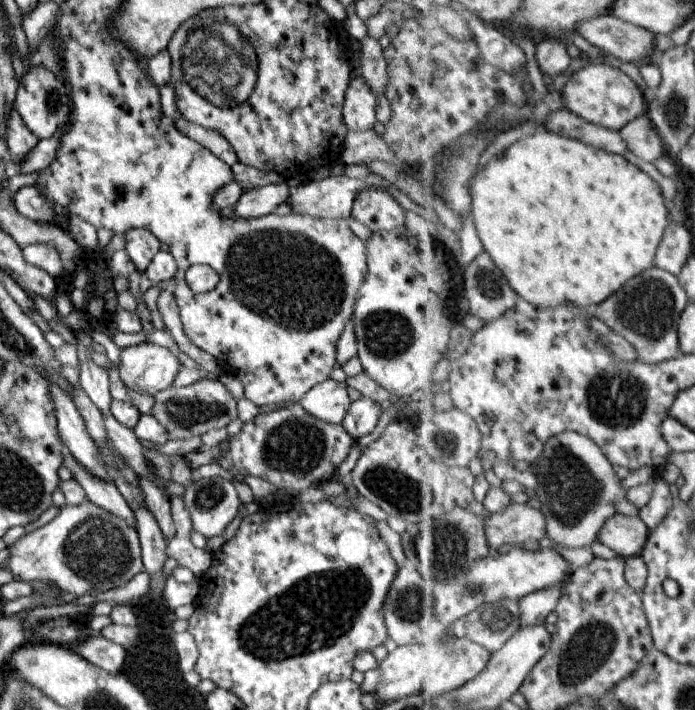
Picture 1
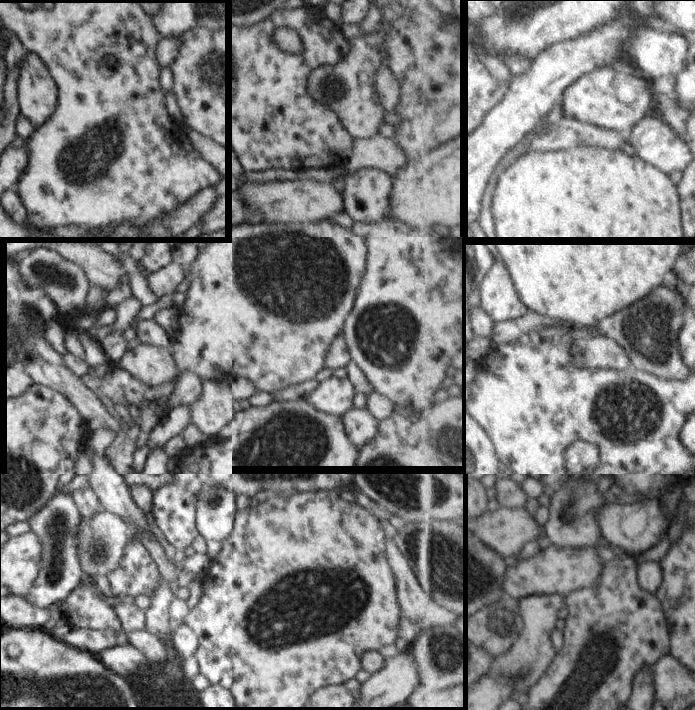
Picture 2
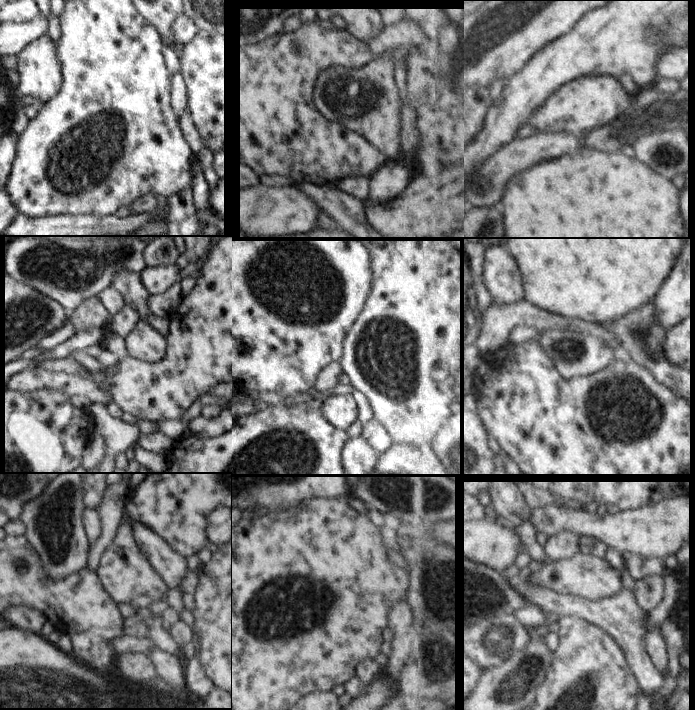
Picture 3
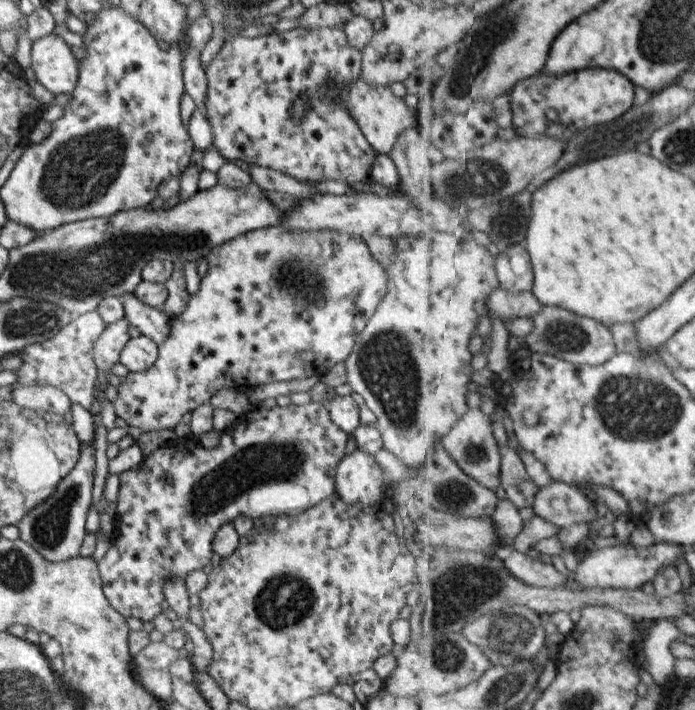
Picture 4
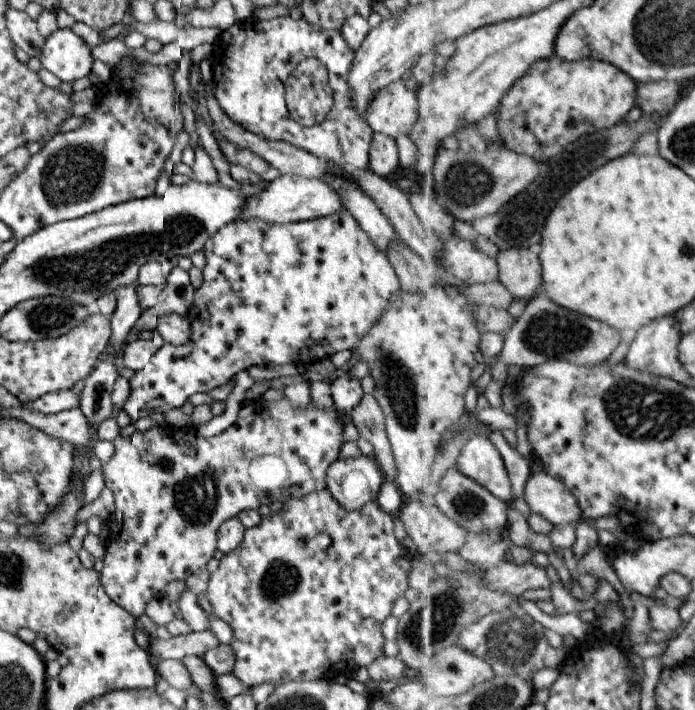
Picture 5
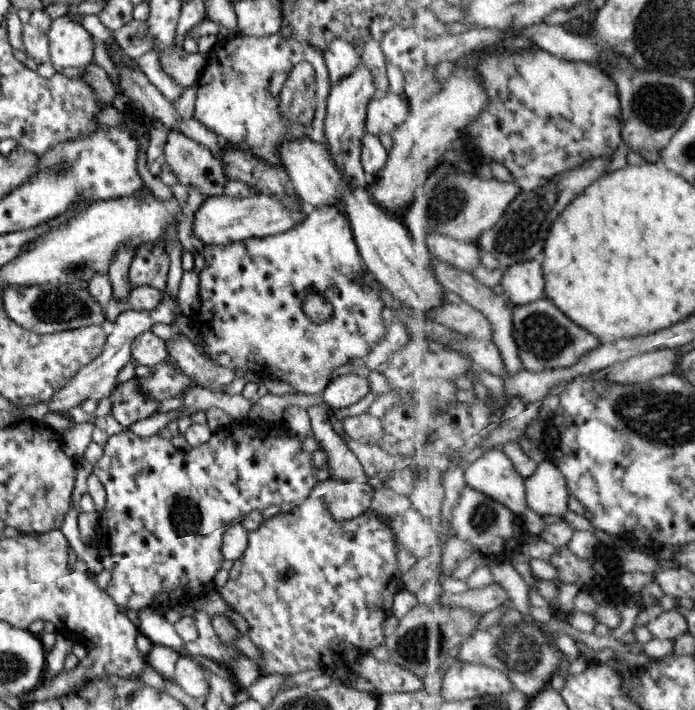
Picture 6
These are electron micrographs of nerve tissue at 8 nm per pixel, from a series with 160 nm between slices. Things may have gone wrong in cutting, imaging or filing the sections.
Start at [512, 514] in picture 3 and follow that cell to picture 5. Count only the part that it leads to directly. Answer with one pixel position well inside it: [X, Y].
[520, 470]

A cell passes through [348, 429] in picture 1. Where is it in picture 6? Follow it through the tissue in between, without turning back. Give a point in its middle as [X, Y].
[346, 497]

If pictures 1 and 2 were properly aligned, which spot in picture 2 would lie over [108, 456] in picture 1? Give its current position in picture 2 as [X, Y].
[115, 462]

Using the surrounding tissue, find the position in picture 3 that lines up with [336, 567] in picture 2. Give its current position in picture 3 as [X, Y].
[328, 574]

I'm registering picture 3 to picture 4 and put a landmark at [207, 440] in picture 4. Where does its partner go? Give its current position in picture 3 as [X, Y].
[213, 432]

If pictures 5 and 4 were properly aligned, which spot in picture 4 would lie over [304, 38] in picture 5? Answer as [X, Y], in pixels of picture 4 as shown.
[302, 50]

